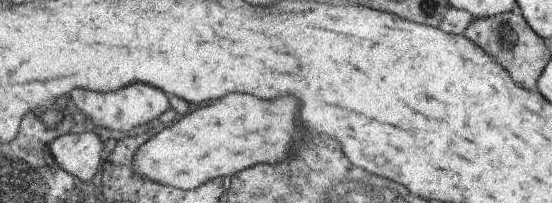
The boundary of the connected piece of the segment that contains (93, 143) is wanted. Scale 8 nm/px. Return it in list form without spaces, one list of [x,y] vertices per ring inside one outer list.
[[[91,130],[68,134],[52,142],[53,154],[58,165],[83,182],[95,182],[101,173],[106,157],[105,141]]]

